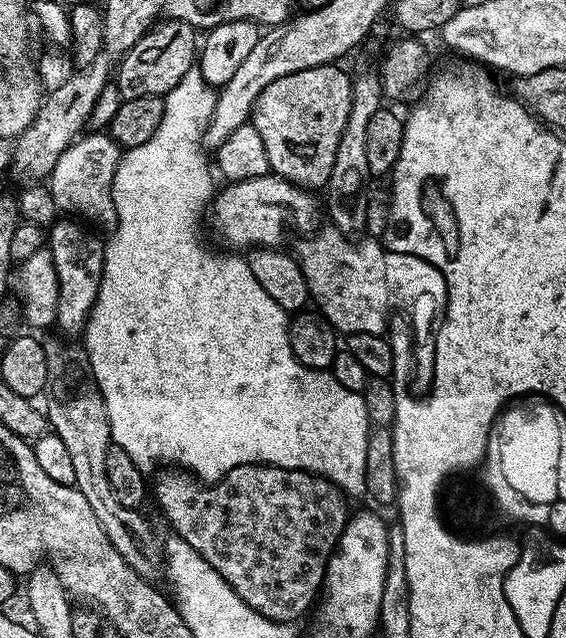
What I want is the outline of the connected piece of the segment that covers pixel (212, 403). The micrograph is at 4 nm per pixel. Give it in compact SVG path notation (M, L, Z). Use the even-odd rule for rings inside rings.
M194 66L182 78L182 82L178 82L178 86L174 86L174 90L170 90L164 99L164 113L162 114L161 125L158 130L154 132L154 136L148 142L143 142L140 146L134 146L127 149L121 155L120 161L117 163L117 170L113 178L113 200L114 206L117 207L117 228L115 232L107 237L104 245L104 269L102 270L102 278L100 279L100 289L98 290L98 298L92 307L92 313L88 315L88 325L85 326L82 333L82 344L88 353L88 361L92 367L94 378L100 387L100 393L104 399L106 406L106 414L110 422L110 434L112 435L112 443L122 446L122 450L126 450L126 454L130 454L130 458L134 458L134 462L139 468L147 469L148 464L152 464L155 460L161 460L162 463L168 464L164 466L175 466L177 469L183 470L196 477L201 482L215 482L221 480L227 472L234 470L243 464L263 464L266 458L278 458L281 465L290 468L303 468L305 472L314 472L317 476L324 476L332 484L336 484L345 497L353 498L352 496L360 496L364 491L368 491L374 499L380 504L397 503L400 495L400 483L398 482L398 474L394 466L394 452L396 451L396 441L394 439L394 432L392 428L378 428L373 427L372 433L368 436L368 428L370 429L370 404L361 393L354 390L346 390L346 386L342 386L342 382L338 382L338 378L334 378L331 371L321 370L318 368L308 368L305 364L300 364L298 358L294 354L294 350L290 346L290 334L288 333L290 327L290 316L282 310L282 306L278 306L278 302L274 302L274 298L270 298L270 294L266 294L266 290L262 290L262 285L258 283L258 278L254 278L254 274L250 274L250 266L247 259L243 255L233 254L231 251L223 250L224 252L208 252L208 248L204 244L200 244L200 219L205 219L206 213L209 211L210 205L214 199L214 187L212 188L212 172L210 167L210 160L206 155L204 147L204 130L212 121L212 115L216 109L216 102L218 99L218 92L213 85L204 81L204 75L200 73L199 67Z

